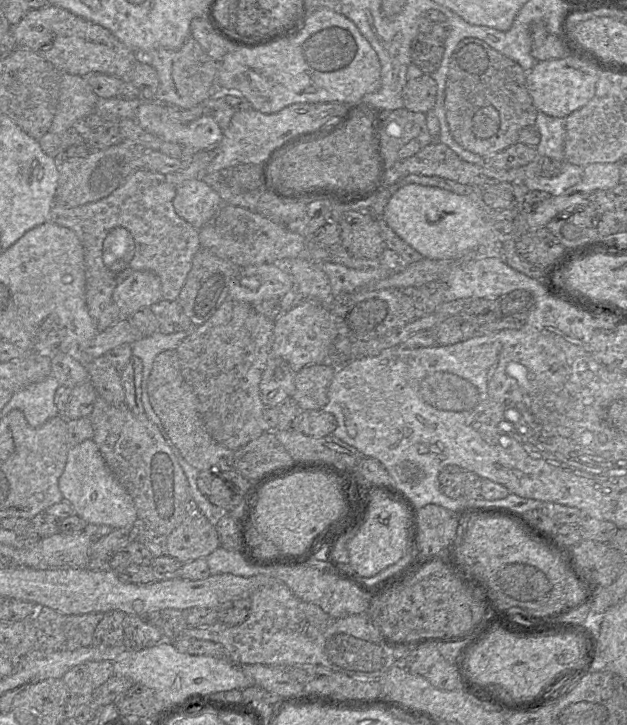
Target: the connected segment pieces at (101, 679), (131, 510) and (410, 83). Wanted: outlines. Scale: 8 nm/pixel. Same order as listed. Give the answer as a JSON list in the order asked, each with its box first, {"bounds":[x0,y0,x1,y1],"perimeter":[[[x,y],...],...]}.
[{"bounds":[62,661,114,695],"perimeter":[[[112,661],[85,662],[71,668],[62,678],[71,694],[92,695],[114,675]]]},{"bounds":[59,439,138,529],"perimeter":[[[93,439],[69,448],[66,466],[59,478],[59,488],[64,500],[88,524],[119,529],[132,525],[138,519],[132,497],[107,466]]]},{"bounds":[402,74,437,113],"perimeter":[[[429,74],[408,80],[402,90],[404,108],[426,113],[433,109],[436,94],[437,83]]]}]

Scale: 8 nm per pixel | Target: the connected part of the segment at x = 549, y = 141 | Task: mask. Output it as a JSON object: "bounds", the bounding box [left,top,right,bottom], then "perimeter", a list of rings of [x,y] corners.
{"bounds":[535,112,565,161],"perimeter":[[[538,112],[535,126],[540,132],[540,142],[536,147],[539,156],[564,161],[565,118],[556,118]]]}

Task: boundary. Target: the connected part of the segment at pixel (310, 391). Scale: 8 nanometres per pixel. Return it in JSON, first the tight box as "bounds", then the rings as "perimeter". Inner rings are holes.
{"bounds":[291,365,337,411],"perimeter":[[[309,365],[299,370],[291,397],[303,411],[321,410],[328,403],[328,390],[337,368]]]}

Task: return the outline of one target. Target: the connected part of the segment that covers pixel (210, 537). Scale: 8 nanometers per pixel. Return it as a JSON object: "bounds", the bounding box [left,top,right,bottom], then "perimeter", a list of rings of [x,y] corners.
{"bounds":[167,498,219,564],"perimeter":[[[191,498],[187,518],[167,536],[168,555],[185,564],[198,558],[206,558],[219,546],[216,527]]]}

